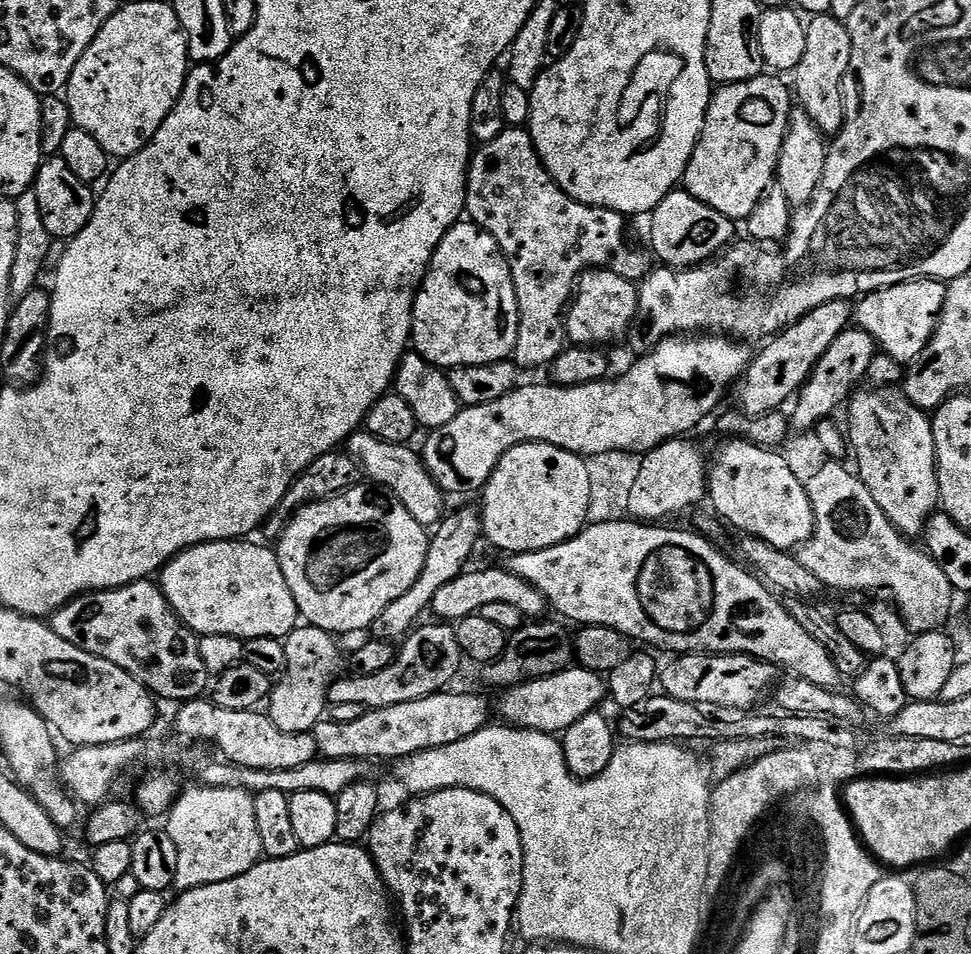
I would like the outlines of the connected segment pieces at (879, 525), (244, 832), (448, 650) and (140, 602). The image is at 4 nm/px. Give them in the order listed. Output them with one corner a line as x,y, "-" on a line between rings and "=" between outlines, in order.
827,462
805,488
815,512
815,528
797,556
824,583
825,589
856,592
859,588
885,588
892,592
895,607
911,633
943,629
954,597
946,574
923,547
915,548
915,543
882,514
859,475
852,470
847,472
840,462
=
185,787
166,816
166,830
178,850
175,887
180,890
238,878
238,874
246,874
262,859
253,793
244,788
199,787
=
448,622
432,623
436,624
428,624
425,628
420,626
408,633
403,643
399,645
396,657
390,662
390,666
386,666
386,670
378,670
378,674
366,674
365,676
357,676
355,674
341,675
333,680
328,685
329,705
341,704
345,706
353,703
364,706
366,709
385,708
386,706
398,706
398,702
414,702
418,698
426,698
436,692
445,691
451,685
448,683
455,678
456,671
460,668
462,653
458,646
455,627
=
151,579
139,580
121,588
107,588
105,592
84,592
53,612
50,626
58,638
66,638
66,642
84,648
106,662
114,662
114,666
138,678
138,682
146,685
153,697
161,701
198,700
209,691
210,677
202,663
202,653
198,651
200,637
180,621
180,616
170,606
159,583

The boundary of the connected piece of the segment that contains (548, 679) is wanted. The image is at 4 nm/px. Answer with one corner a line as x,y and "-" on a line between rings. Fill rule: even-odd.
573,666
565,672
543,676
525,684
517,684
507,689
500,700
500,712
509,725
529,728
535,732
562,734
578,718
597,711
600,703
606,700
606,680
601,673
591,672
589,668

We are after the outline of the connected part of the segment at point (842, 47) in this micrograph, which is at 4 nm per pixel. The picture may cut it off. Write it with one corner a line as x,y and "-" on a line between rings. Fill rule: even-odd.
831,14
813,16
806,24
806,54
798,62
794,79
794,96
799,107
810,114
814,126
825,137
835,137
844,125
844,75
850,66
850,34
845,21
837,20

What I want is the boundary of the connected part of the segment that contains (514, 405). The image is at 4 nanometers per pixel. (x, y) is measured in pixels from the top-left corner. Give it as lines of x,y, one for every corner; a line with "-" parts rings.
696,334
685,338
669,336
640,360
629,372
617,380
605,378
586,386
563,388
551,382
545,384
521,383
506,398
486,402
486,406
461,407
458,415
446,426
427,433
428,441
422,447
422,459
436,485
446,494
452,492
479,493
492,477
498,462
519,444
549,444
558,446
575,456
597,456
606,452
651,452
667,440
684,438
695,424
700,424
720,404
724,391
739,381
752,363
753,349
747,343
723,334

